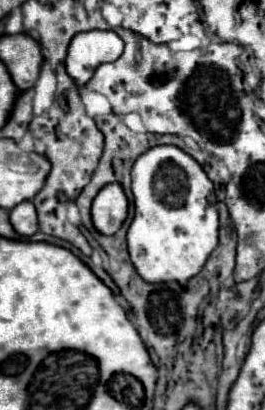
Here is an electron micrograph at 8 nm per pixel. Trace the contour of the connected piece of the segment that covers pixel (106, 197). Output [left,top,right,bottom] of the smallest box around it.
[92,185,128,235]

